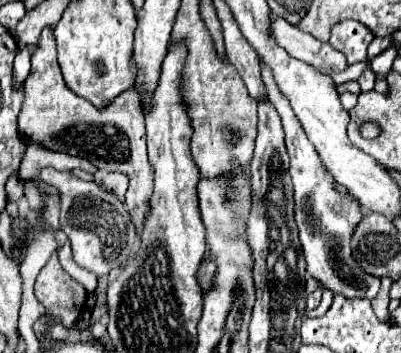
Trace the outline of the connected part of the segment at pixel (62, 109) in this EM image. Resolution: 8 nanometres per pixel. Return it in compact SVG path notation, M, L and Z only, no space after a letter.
M44 28L36 50L32 54L32 70L24 82L24 104L18 116L20 132L36 144L50 150L80 156L106 172L122 172L128 176L126 206L140 232L142 220L148 212L148 196L152 192L152 168L146 156L146 132L144 116L140 108L140 96L136 88L124 90L104 108L96 108L92 102L76 96L62 80L62 72L56 60L54 28Z

